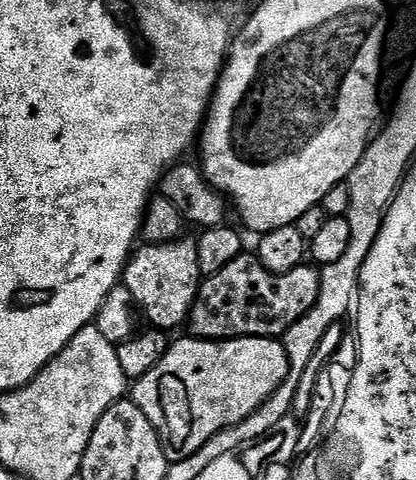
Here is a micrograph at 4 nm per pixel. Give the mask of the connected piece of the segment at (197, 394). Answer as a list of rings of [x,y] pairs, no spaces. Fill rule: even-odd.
[[[238,336],[235,340],[187,339],[173,339],[162,362],[130,388],[130,399],[140,407],[142,414],[146,414],[146,418],[150,418],[150,422],[154,422],[166,458],[172,464],[198,454],[198,450],[220,432],[253,416],[288,377],[288,355],[279,339],[271,336]]]

